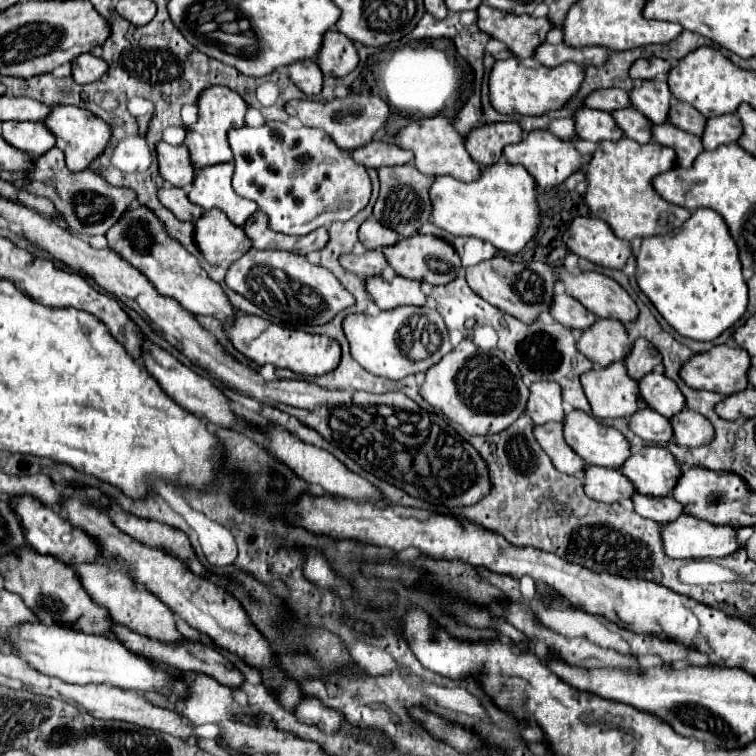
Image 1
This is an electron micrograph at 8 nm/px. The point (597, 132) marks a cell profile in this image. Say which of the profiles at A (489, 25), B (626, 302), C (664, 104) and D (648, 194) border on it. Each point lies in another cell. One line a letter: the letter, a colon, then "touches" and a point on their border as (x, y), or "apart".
A: apart
B: apart
C: apart
D: touches (610, 140)

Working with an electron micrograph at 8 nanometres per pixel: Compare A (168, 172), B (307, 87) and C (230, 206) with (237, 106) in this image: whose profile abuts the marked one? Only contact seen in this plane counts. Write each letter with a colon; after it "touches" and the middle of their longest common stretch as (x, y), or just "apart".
A: touches (190, 156)
B: apart
C: touches (218, 163)

